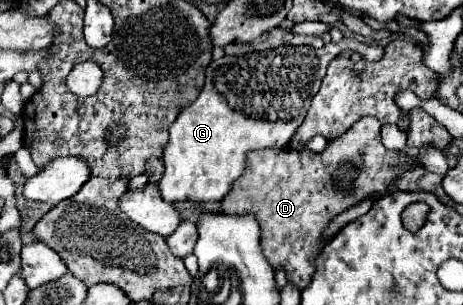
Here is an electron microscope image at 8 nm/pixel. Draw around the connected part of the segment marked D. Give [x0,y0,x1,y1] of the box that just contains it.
[223,117,417,289]

